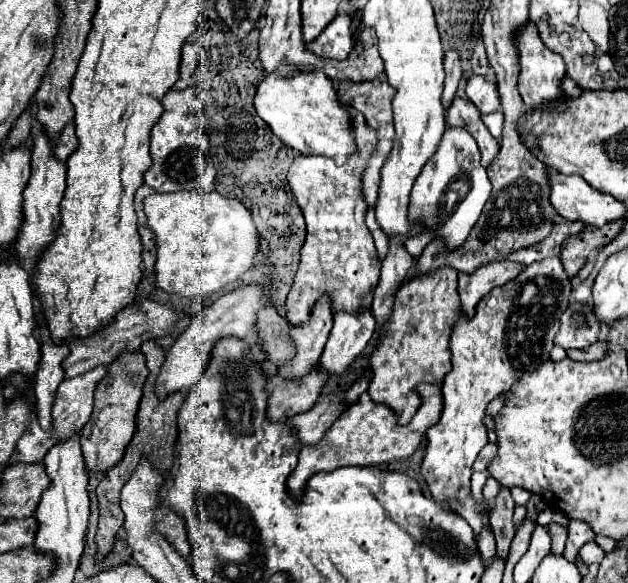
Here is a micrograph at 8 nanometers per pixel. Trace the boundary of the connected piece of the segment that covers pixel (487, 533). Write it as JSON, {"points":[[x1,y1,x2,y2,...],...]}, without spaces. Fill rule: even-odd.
{"points":[[485,529,481,535,477,535,477,545,483,559,491,559,495,555,495,535,491,529]]}

